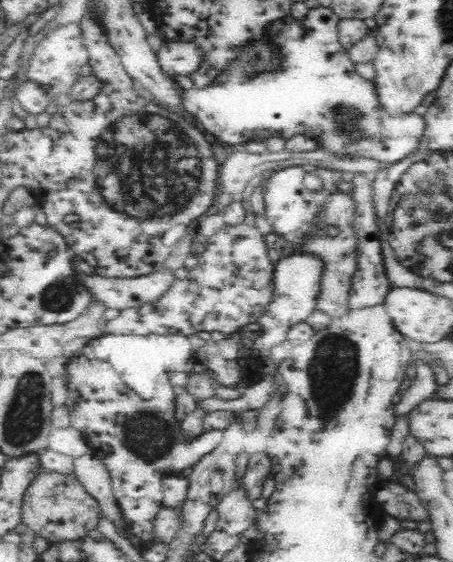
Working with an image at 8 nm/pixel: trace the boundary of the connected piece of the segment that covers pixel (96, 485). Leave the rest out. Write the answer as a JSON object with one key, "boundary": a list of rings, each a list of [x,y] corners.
{"boundary":[[[91,455],[74,458],[73,477],[93,496],[105,518],[114,520],[119,514],[112,490],[111,474],[106,465]]]}

